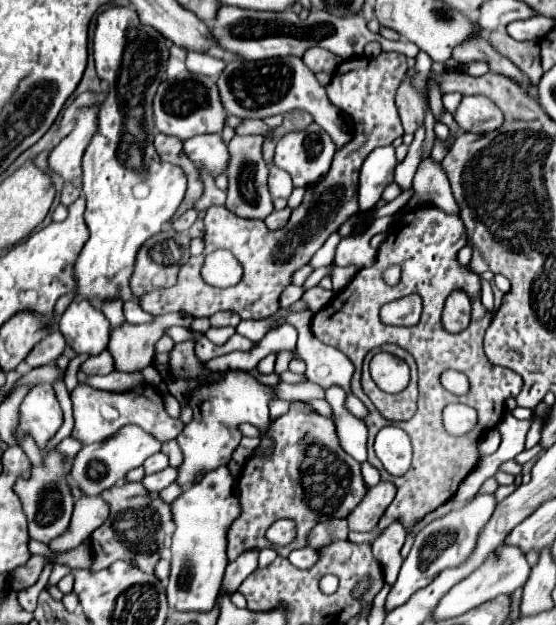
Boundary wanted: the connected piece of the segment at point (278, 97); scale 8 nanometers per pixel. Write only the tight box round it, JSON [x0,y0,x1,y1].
[217,57,349,149]

